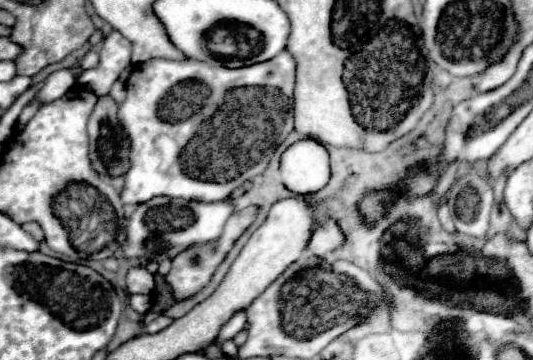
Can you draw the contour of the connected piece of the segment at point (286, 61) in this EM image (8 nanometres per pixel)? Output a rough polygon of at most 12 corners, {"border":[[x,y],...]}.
{"border":[[287,50],[127,82],[125,204],[217,202],[293,130]]}

